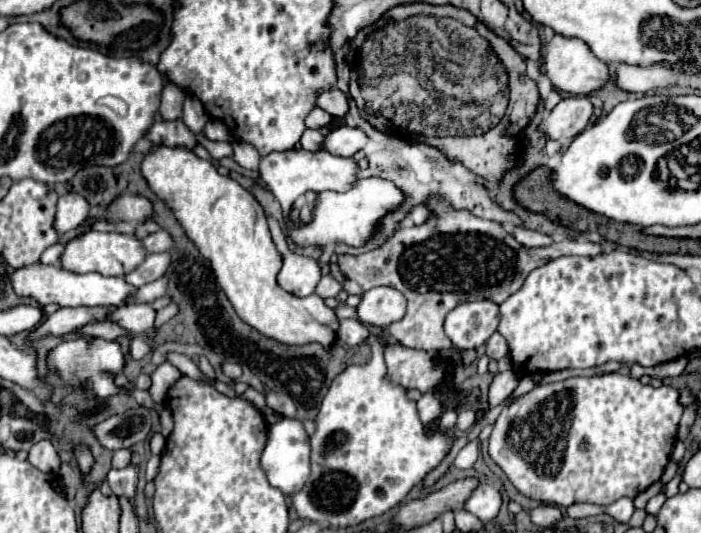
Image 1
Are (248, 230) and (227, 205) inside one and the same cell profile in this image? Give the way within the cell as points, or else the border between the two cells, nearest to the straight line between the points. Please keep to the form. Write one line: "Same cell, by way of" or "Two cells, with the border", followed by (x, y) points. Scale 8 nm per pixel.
Same cell, by way of (241, 217)

